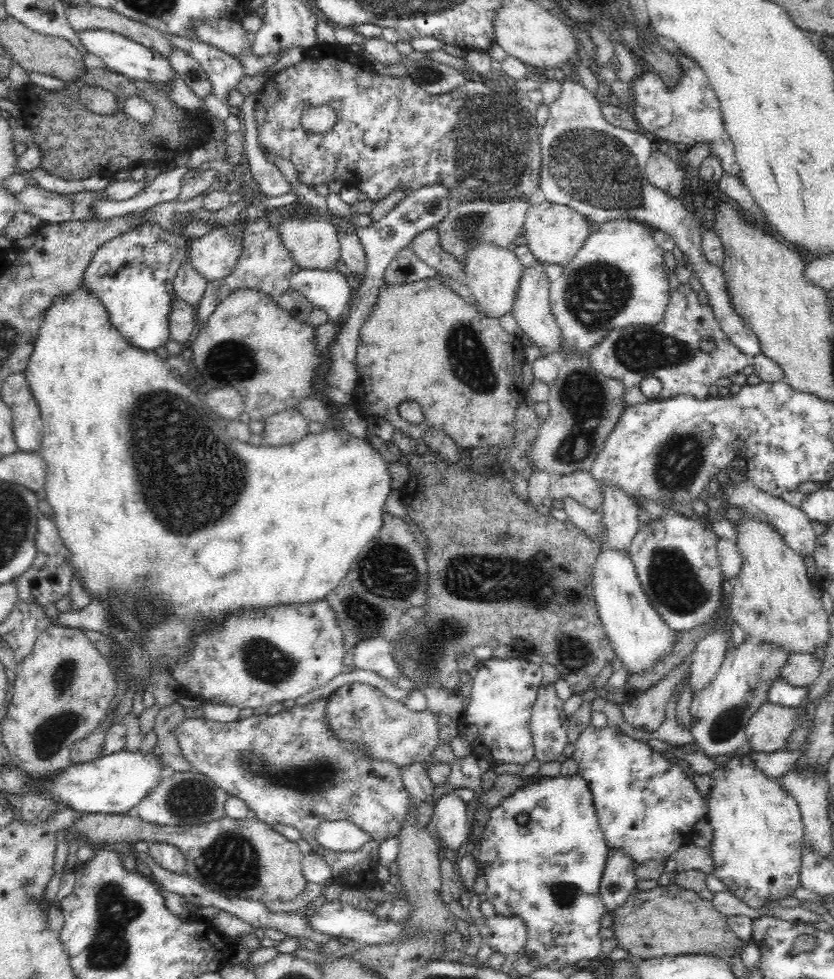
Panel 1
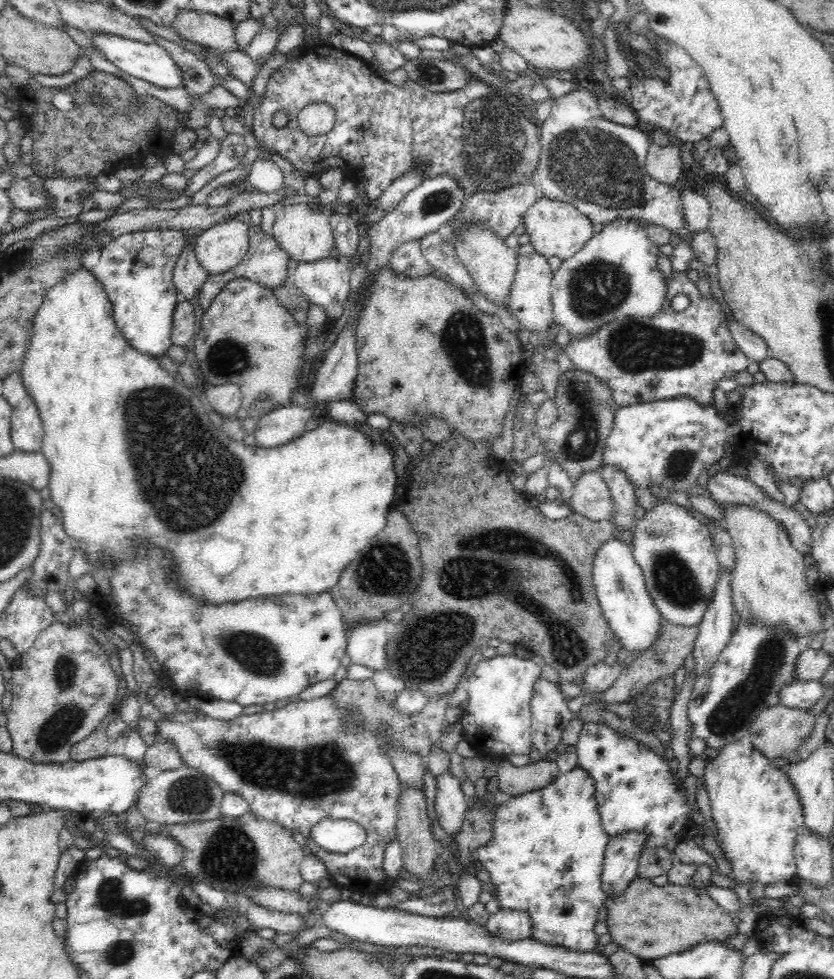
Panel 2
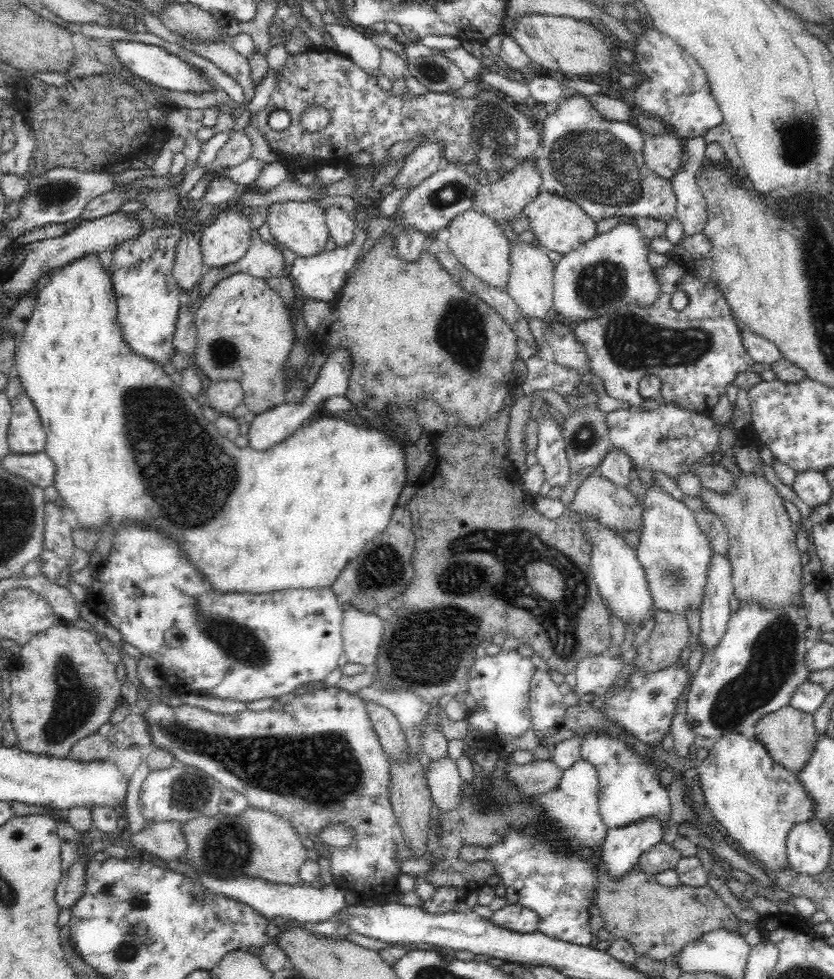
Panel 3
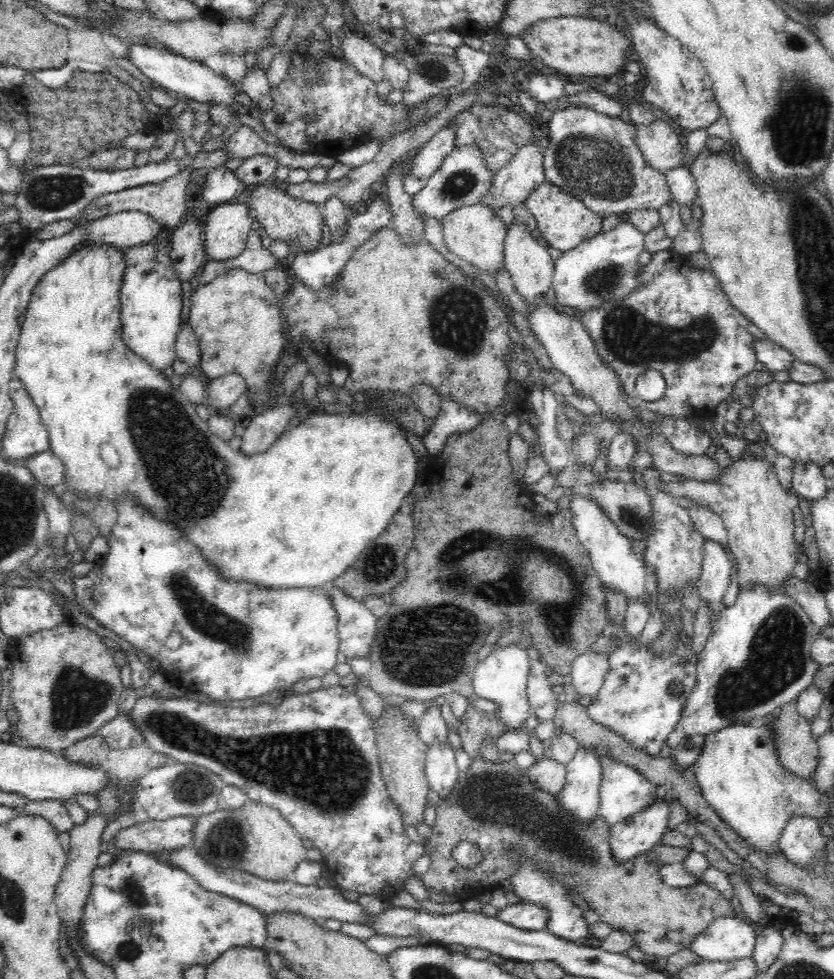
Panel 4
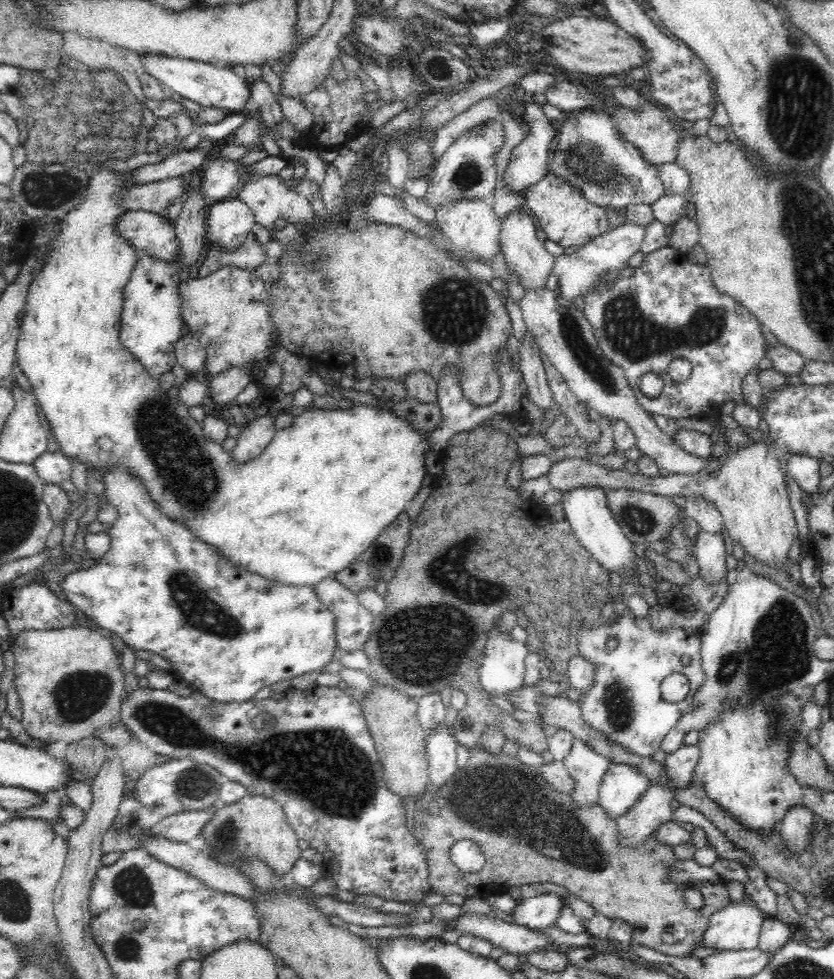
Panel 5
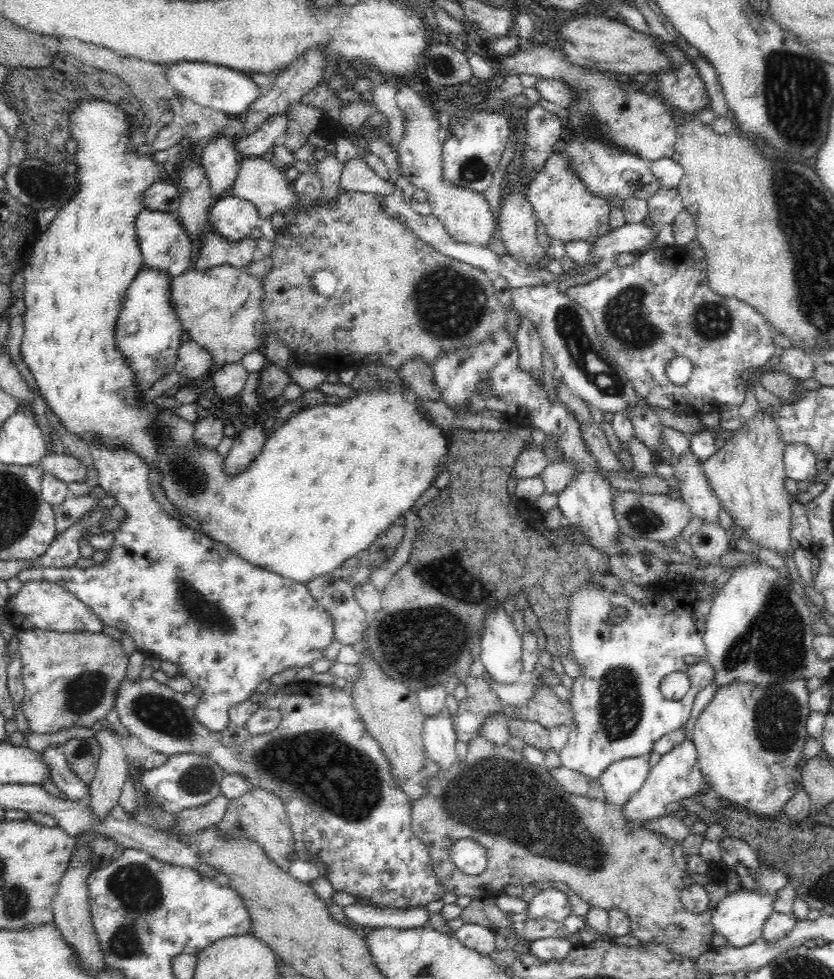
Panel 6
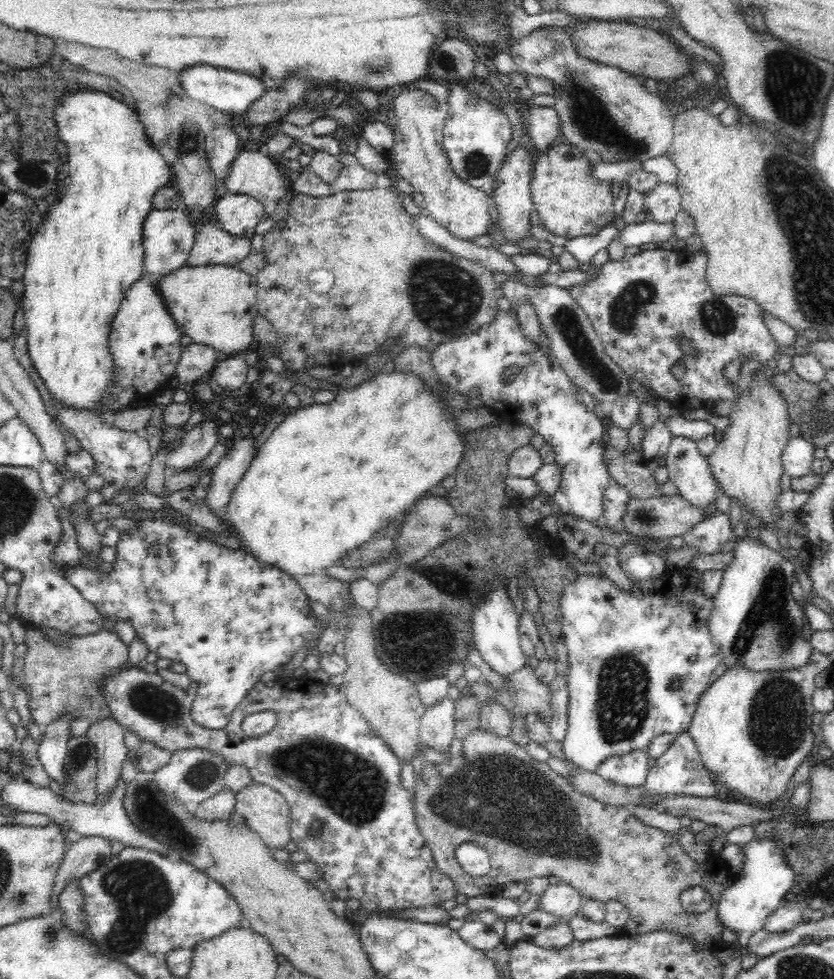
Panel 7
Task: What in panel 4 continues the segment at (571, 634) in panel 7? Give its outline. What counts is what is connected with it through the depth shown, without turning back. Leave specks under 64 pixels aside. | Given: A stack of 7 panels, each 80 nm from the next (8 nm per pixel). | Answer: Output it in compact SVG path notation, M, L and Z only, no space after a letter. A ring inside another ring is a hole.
M612 624L601 632L590 650L605 654L611 666L596 698L587 706L590 719L607 726L646 754L659 754L669 734L681 720L684 703L696 684L698 656L694 655L691 647L685 648L681 642L669 655L648 653L646 645L631 643L624 628ZM678 683L682 683L681 692L673 692L671 686ZM580 747L565 767L566 782L554 799L568 815L589 827L599 816L600 761L593 751Z

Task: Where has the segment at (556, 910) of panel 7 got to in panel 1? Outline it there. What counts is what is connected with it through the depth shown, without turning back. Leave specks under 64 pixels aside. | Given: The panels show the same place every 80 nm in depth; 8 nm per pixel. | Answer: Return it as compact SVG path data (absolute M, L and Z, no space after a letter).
M495 916L477 926L482 935L483 945L492 949L494 954L504 958L521 954L527 942L526 924L518 918Z

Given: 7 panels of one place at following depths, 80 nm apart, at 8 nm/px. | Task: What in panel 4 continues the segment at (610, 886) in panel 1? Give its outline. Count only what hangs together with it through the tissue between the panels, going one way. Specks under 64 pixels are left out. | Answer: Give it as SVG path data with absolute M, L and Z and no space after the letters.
M660 798L658 802L637 812L628 820L609 827L610 855L618 863L623 863L650 851L654 845L661 842L667 831L668 812L668 803L664 798Z

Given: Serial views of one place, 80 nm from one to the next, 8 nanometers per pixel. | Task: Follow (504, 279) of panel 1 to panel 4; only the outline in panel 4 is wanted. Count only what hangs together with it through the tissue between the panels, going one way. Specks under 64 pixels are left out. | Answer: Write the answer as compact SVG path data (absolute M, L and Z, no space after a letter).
M480 202L475 205L454 209L449 215L446 215L442 219L441 225L444 229L444 240L448 250L476 270L491 275L495 280L496 275L503 270L505 266L504 249L507 236L507 229L504 223L500 221L500 218L497 217L496 213L492 211L490 207L486 207L484 203Z

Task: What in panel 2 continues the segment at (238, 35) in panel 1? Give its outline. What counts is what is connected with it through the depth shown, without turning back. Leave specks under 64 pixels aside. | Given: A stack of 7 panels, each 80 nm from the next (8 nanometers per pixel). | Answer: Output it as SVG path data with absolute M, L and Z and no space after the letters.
M181 12L177 16L176 24L173 30L184 37L186 40L196 42L200 46L213 48L220 53L236 52L240 50L237 40L235 39L236 25L226 20L215 16L214 14L203 14L202 12Z

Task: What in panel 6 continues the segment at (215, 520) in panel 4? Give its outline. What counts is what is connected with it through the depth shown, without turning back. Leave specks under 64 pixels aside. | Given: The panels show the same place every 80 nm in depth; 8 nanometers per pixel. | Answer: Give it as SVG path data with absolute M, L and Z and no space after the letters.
M84 100L82 104L79 104L70 114L69 114L69 127L71 132L71 138L74 138L76 142L78 142L78 150L75 153L76 162L78 163L78 173L77 177L79 180L78 190L75 192L75 195L70 199L68 204L65 204L65 207L62 207L57 215L54 217L53 221L48 226L48 229L44 233L40 233L40 236L37 238L37 241L33 244L32 252L30 260L27 262L27 265L23 268L23 275L25 276L25 288L23 293L23 300L26 306L26 311L23 316L24 321L24 332L22 335L22 339L20 341L20 354L22 356L22 360L24 361L24 366L28 368L28 370L32 373L34 380L38 386L39 393L41 397L45 400L47 408L57 416L59 420L60 426L63 426L68 433L72 433L74 437L78 437L85 444L90 446L90 444L94 444L94 440L99 440L99 444L102 443L108 444L110 448L108 450L125 450L125 452L132 452L135 456L138 456L149 469L149 474L151 469L158 469L160 471L160 475L162 475L162 480L160 482L160 488L164 491L164 496L168 499L180 515L185 515L186 517L190 517L190 519L198 522L200 532L204 533L208 539L212 539L220 544L224 544L224 546L230 548L232 553L238 555L241 559L247 562L247 564L252 564L261 570L266 570L267 572L272 572L281 578L286 578L287 580L294 580L297 584L308 584L310 580L316 580L316 578L320 578L320 576L324 576L330 573L337 573L340 569L340 566L346 562L345 560L352 559L356 557L362 551L366 551L369 546L376 540L376 537L379 534L382 534L392 524L394 521L397 521L399 518L402 518L406 511L416 505L416 500L422 500L422 492L428 492L428 488L432 488L434 480L437 475L436 465L444 459L444 456L447 456L447 452L449 450L449 438L443 431L438 428L436 425L432 425L430 420L426 416L422 416L422 414L416 409L416 403L412 402L412 400L408 400L406 397L406 391L404 391L403 387L398 387L396 385L388 385L384 386L383 390L373 389L370 392L358 393L356 398L346 398L340 406L313 406L308 407L305 410L301 410L297 414L292 414L291 418L288 418L286 422L280 425L280 428L271 433L271 438L268 439L268 442L264 444L264 448L262 453L257 457L257 459L249 465L249 468L244 472L235 476L228 476L224 473L224 462L225 459L218 455L218 451L216 449L206 449L206 447L202 447L202 445L198 445L196 443L196 426L194 422L188 422L183 418L180 418L178 414L175 413L174 406L161 408L159 410L156 409L156 403L153 401L146 402L144 401L144 394L142 394L143 390L139 389L137 386L137 382L135 382L135 372L129 367L127 362L125 362L125 358L123 357L123 353L117 348L117 344L115 341L115 330L117 325L117 320L119 317L119 312L122 308L122 303L126 294L126 290L129 287L130 282L134 280L134 276L142 267L142 257L140 256L140 249L138 248L138 241L136 241L137 237L135 234L135 226L134 226L134 218L136 218L136 214L142 210L142 192L152 184L154 181L162 180L165 178L164 169L161 168L156 162L152 162L149 155L148 148L145 148L142 152L136 153L132 151L132 149L128 149L128 139L131 136L128 136L128 121L126 121L126 115L124 115L124 111L120 111L120 108L116 107L114 104L109 104L108 102L103 102L102 100Z

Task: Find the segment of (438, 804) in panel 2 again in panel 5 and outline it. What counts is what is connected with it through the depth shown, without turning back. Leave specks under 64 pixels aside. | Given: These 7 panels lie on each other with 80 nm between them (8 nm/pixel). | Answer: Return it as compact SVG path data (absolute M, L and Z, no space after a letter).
M446 725L438 727L433 733L425 735L428 776L434 786L444 786L452 781L453 774L459 769L456 765L456 745Z

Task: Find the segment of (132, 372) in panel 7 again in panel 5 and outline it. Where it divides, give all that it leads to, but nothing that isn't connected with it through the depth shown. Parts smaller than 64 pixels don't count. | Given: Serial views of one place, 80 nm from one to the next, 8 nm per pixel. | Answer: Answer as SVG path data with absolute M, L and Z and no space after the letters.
M148 252L136 253L134 268L122 294L119 339L147 368L153 378L171 370L177 363L175 348L182 336L179 272L167 260L154 258Z

